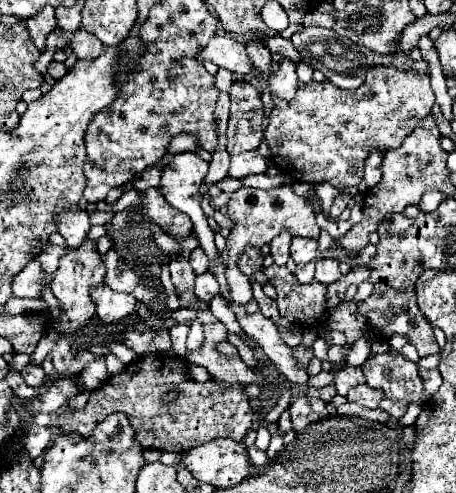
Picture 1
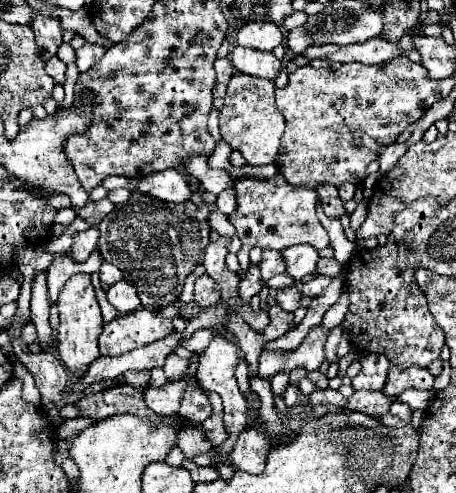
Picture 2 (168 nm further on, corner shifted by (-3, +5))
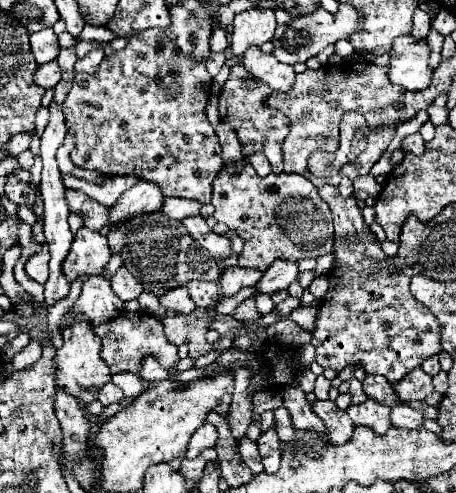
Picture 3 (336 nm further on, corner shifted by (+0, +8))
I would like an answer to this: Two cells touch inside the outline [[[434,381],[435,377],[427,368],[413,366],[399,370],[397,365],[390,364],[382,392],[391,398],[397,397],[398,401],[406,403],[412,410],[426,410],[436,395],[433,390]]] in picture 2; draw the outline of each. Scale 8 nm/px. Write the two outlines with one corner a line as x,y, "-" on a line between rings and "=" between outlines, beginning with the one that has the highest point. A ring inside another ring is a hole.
390,364
387,382
384,384
382,392
389,397
398,397
407,389
433,390
435,377
427,368
416,366
399,370
397,365
=
407,389
401,395
398,395
396,398
398,401
402,401
409,405
411,409
422,409
426,410
426,407
429,407
431,399
435,397
436,391
427,391
427,390
417,390
417,389

